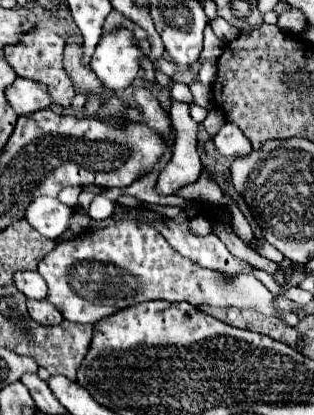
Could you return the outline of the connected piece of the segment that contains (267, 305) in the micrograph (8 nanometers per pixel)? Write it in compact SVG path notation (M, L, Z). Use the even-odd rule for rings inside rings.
M120 220L112 226L86 230L72 240L60 242L40 264L40 276L48 284L48 302L54 304L64 320L78 322L78 324L94 324L122 308L134 306L144 300L168 300L168 302L190 302L192 306L208 304L208 306L238 306L238 308L252 308L264 316L278 316L286 326L298 326L298 316L294 312L280 312L276 310L276 296L254 276L254 274L234 274L228 278L226 274L218 274L214 270L202 268L196 262L180 256L166 238L156 232L150 224L134 222L134 220Z

